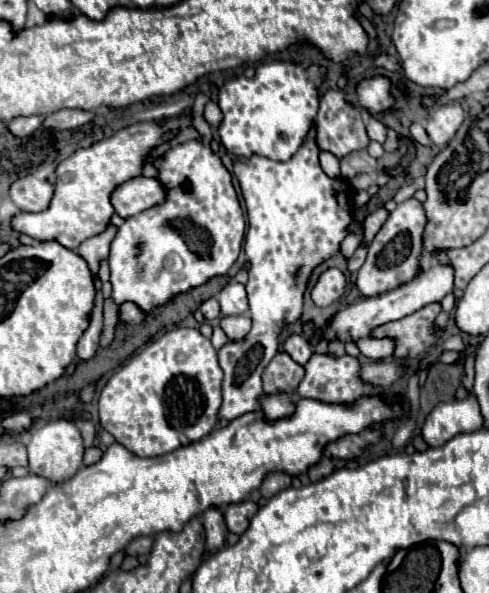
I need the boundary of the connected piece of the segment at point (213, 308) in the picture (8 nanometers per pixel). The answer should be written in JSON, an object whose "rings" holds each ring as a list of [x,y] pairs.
{"rings":[[[211,297],[211,299],[203,301],[199,309],[201,309],[201,313],[205,315],[205,319],[207,319],[207,321],[213,321],[213,319],[217,319],[217,317],[219,317],[219,301],[217,301],[215,297]]]}

